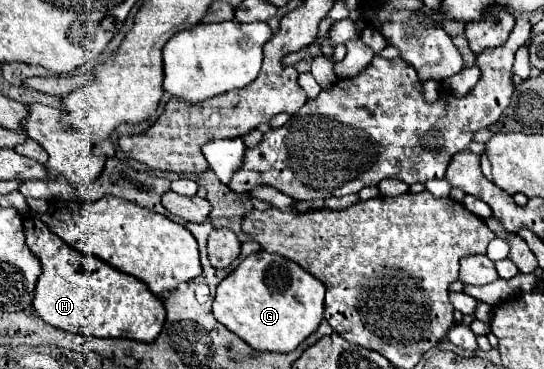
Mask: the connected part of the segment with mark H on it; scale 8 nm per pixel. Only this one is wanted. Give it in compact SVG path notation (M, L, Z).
M36 213L24 219L24 233L26 245L42 265L32 303L42 321L70 333L94 337L126 337L136 341L154 341L158 337L166 311L162 299L152 295L140 279L68 247Z

